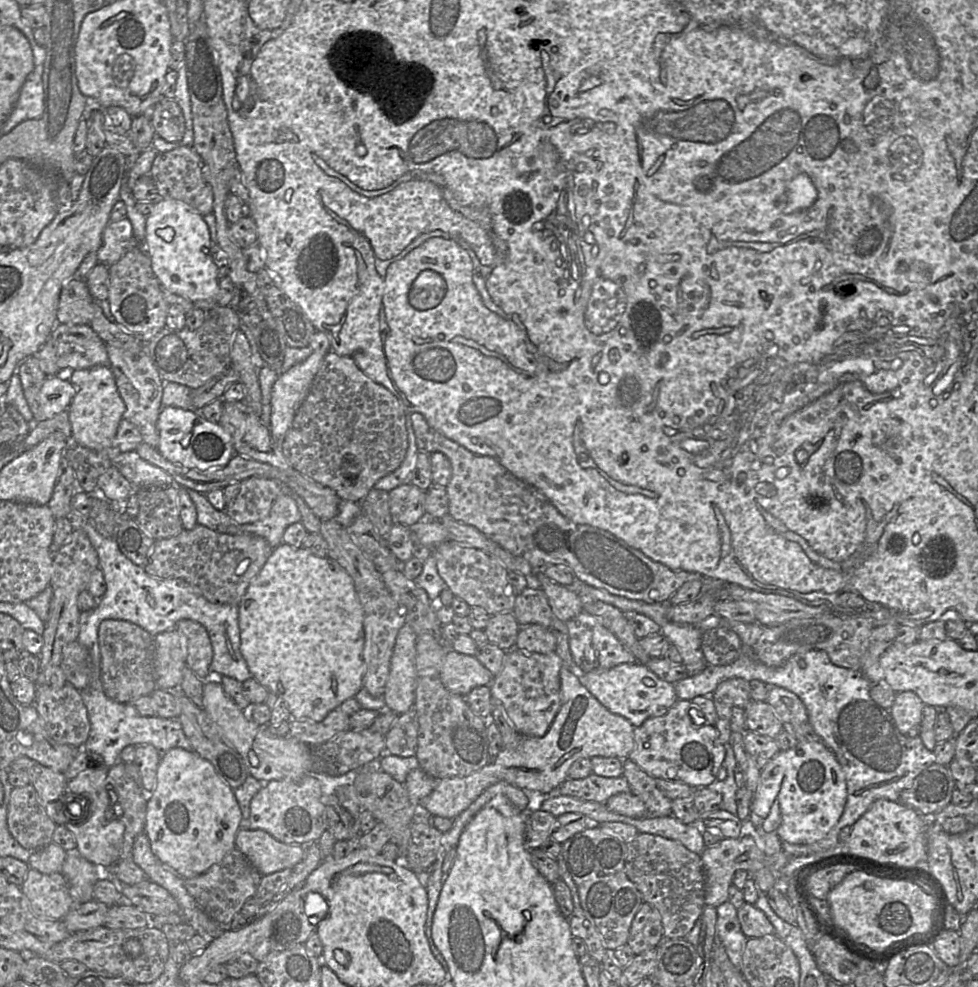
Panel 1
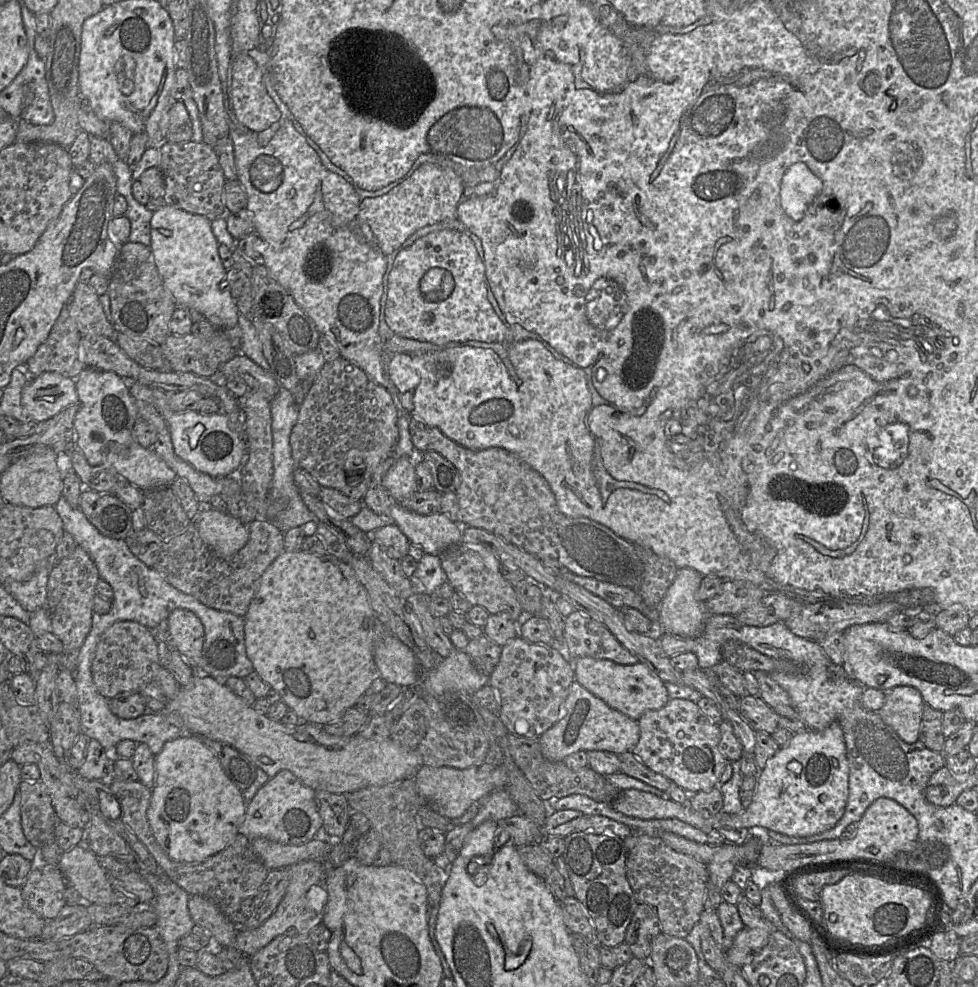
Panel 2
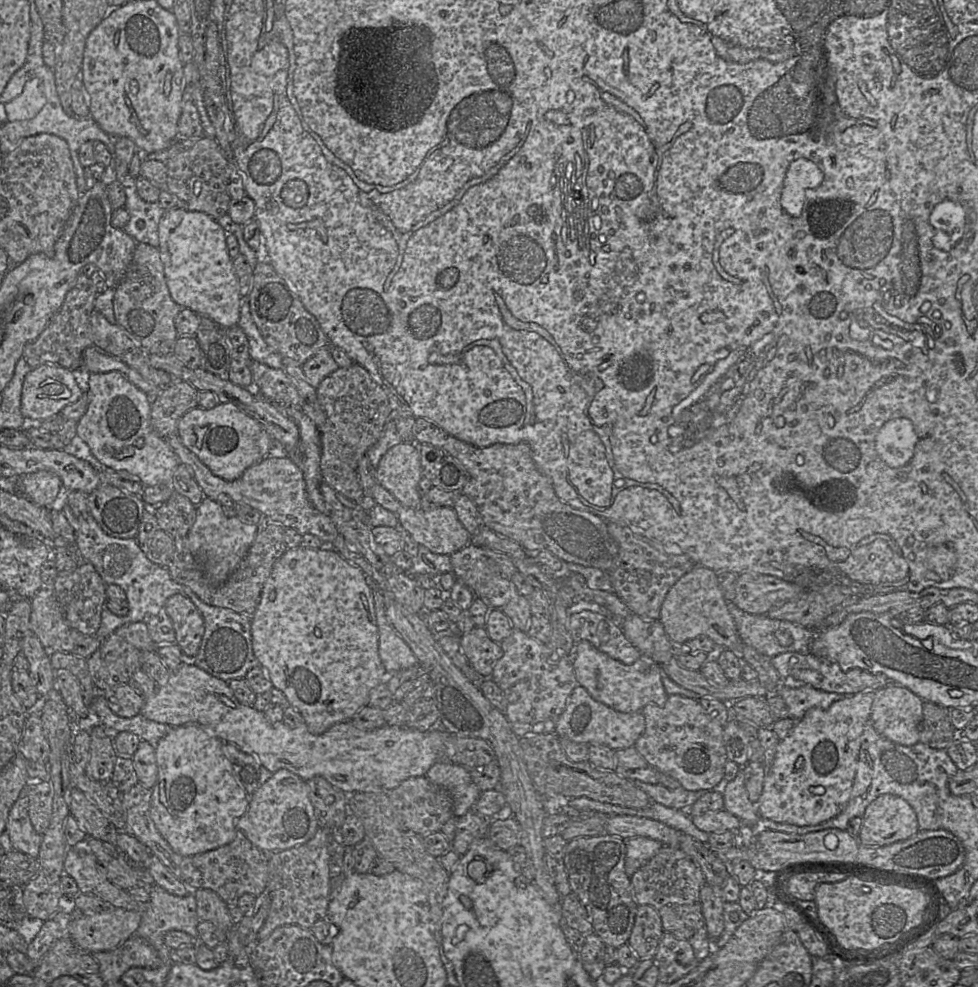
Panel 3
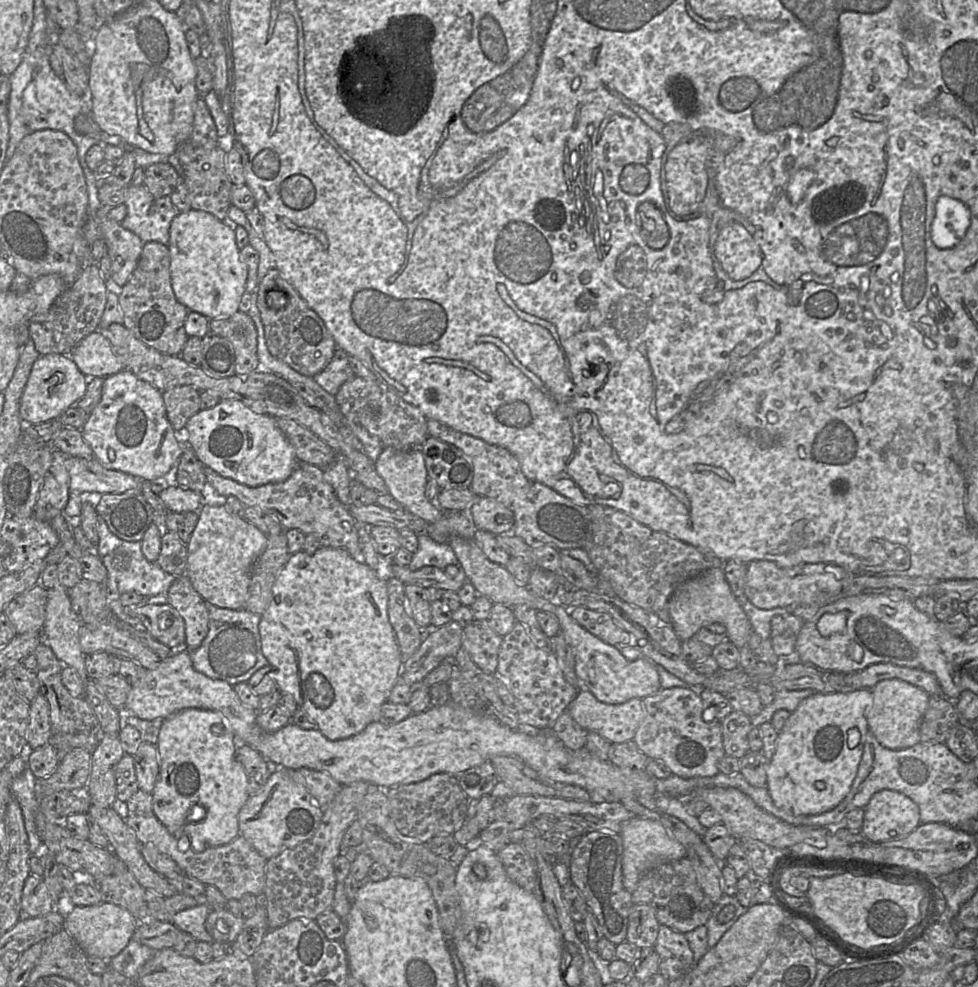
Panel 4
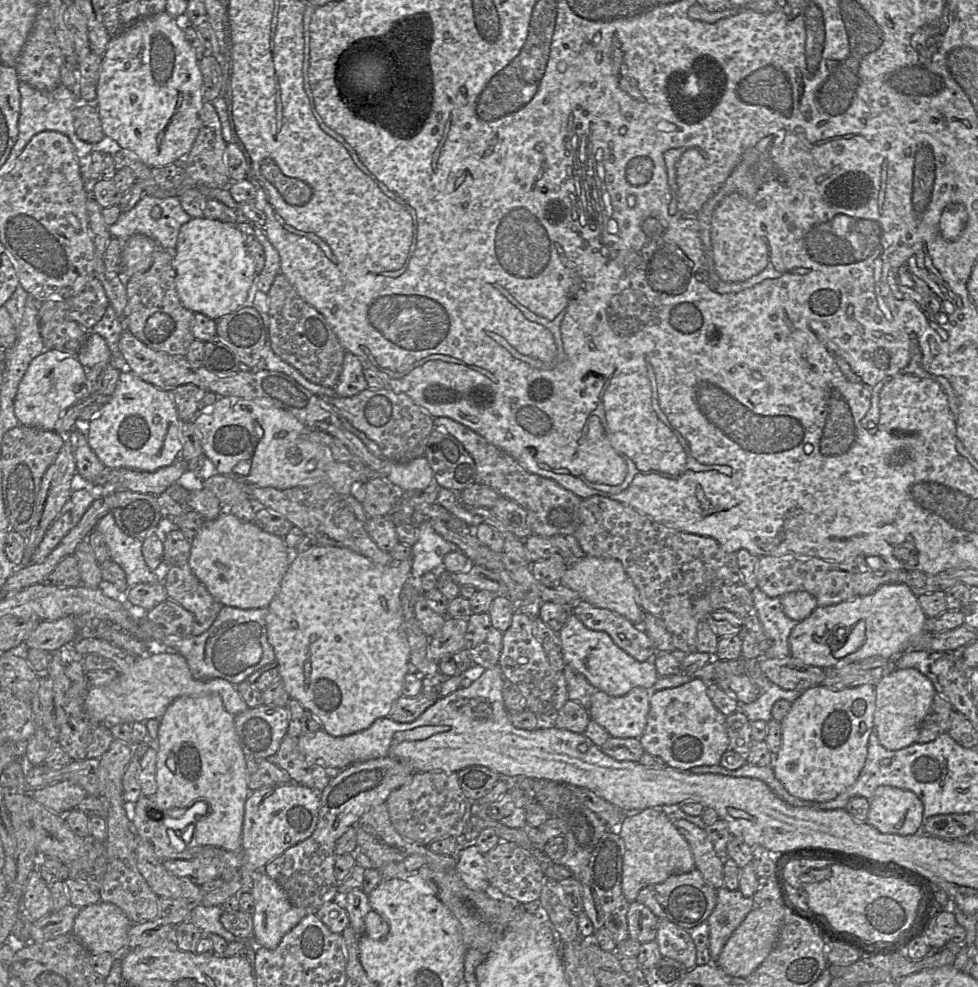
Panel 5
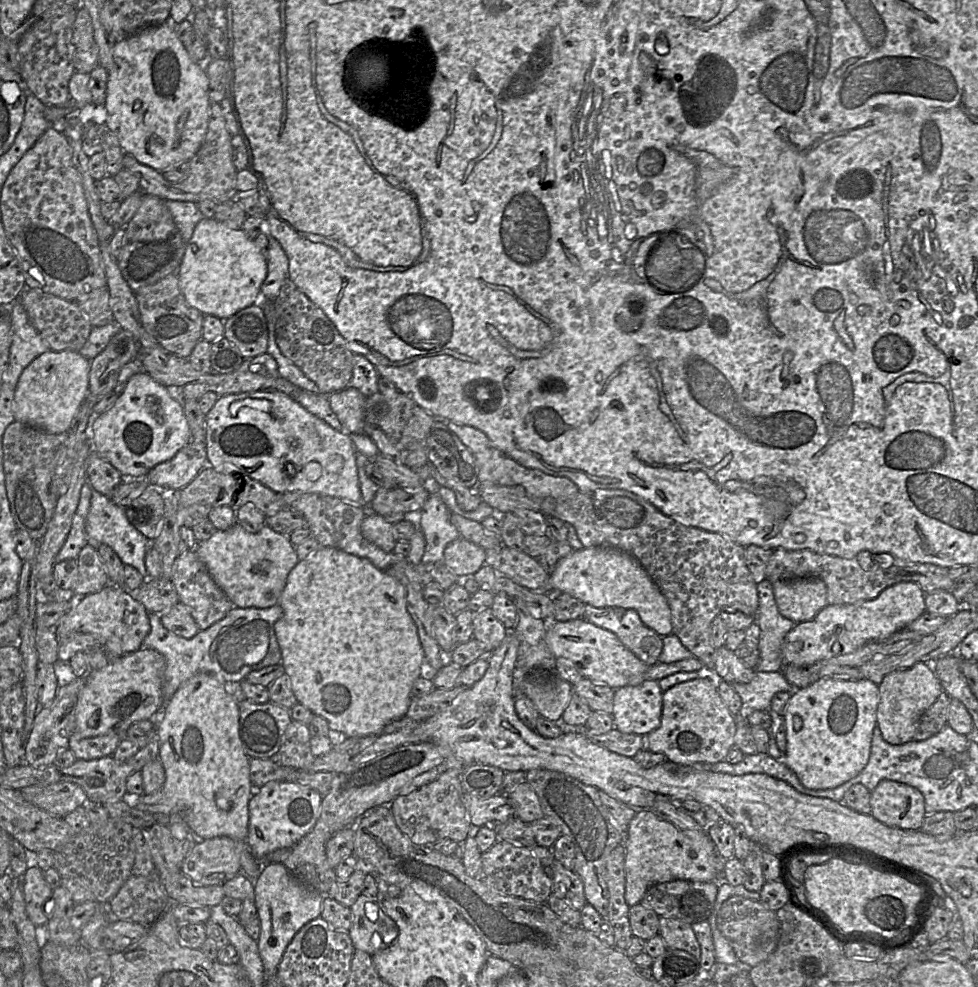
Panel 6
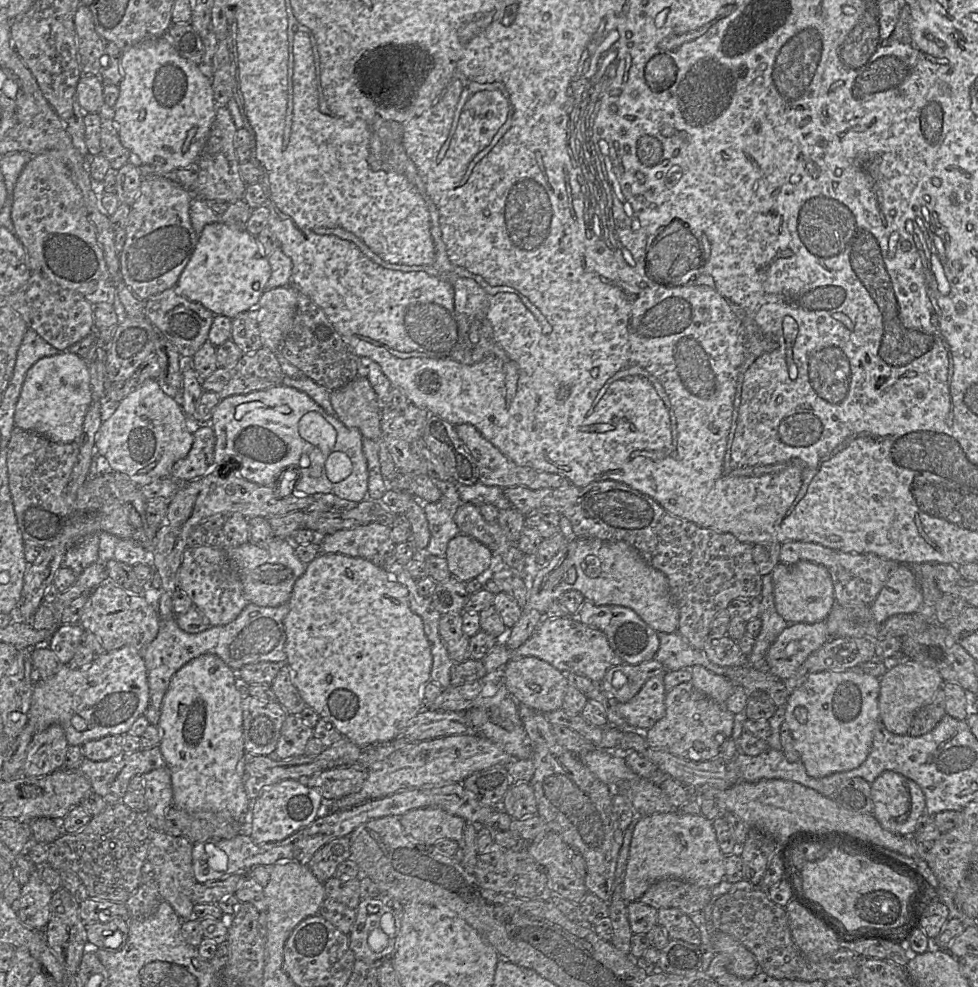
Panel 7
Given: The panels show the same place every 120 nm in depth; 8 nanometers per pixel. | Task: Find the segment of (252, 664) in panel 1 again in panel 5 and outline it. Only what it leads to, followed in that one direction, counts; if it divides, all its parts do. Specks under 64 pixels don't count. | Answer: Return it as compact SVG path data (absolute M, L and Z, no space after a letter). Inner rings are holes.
M318 545L305 553L292 555L290 566L282 579L280 589L268 606L267 638L274 650L279 678L283 681L291 698L297 699L306 710L312 712L321 722L322 729L332 736L353 734L367 729L378 718L388 717L393 703L402 695L404 678L412 668L409 644L403 628L401 592L404 584L411 577L412 564L412 554L411 557L399 563L384 566L348 548Z

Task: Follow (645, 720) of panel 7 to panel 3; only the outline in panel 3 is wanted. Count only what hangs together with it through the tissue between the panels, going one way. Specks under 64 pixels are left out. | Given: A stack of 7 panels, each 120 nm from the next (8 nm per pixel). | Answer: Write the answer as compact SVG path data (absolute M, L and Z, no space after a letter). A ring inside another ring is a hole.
M578 685L567 699L560 715L555 733L559 738L567 738L576 743L606 745L616 750L633 747L645 730L645 718L641 711L623 713L596 701L589 692Z

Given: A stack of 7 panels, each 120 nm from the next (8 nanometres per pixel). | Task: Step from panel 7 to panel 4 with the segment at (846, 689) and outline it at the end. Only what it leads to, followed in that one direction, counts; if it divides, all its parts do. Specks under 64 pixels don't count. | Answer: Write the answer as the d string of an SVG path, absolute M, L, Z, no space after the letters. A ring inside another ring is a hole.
M871 689L814 692L800 701L778 732L775 752L767 768L766 788L777 808L795 816L818 815L832 810L847 796L863 755L869 732L867 715L872 702Z

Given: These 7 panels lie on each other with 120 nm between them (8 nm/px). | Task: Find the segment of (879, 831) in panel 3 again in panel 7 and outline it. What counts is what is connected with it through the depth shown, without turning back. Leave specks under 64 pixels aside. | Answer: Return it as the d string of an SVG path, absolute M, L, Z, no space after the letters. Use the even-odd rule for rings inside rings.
M884 771L871 783L871 799L872 814L884 829L902 836L914 835L926 805L924 793L916 782L894 771Z

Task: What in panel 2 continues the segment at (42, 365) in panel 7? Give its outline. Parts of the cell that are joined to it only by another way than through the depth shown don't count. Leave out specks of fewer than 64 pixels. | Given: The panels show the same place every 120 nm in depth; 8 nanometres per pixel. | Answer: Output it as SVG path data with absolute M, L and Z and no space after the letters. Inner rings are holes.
M43 372L30 377L21 393L22 407L30 418L44 422L61 410L78 404L75 379L58 372Z

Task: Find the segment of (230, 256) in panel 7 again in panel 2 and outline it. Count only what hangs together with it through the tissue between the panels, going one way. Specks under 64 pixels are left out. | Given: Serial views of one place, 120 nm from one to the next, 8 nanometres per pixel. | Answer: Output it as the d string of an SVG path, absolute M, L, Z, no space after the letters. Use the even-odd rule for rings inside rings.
M165 204L153 212L151 218L151 244L155 265L164 287L171 294L177 307L199 311L217 329L237 327L239 311L228 288L227 270L223 267L211 221Z

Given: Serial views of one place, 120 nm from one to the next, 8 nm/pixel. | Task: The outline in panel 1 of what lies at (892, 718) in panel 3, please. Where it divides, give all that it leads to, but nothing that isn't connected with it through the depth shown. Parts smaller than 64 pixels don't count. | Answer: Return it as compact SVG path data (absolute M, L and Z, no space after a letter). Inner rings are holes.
M912 691L896 693L889 712L901 734L911 738L920 735L924 705L919 696Z

